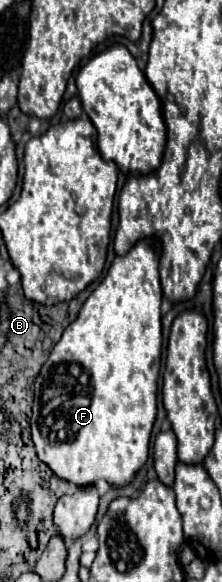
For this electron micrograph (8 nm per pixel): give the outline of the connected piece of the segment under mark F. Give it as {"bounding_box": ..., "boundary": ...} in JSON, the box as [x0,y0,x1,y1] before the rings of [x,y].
{"bounding_box":[30,238,162,486],"boundary":[[[158,238],[138,240],[128,254],[116,256],[108,274],[86,298],[78,318],[64,330],[36,378],[30,422],[36,454],[56,476],[76,486],[88,486],[100,478],[112,486],[124,486],[148,460],[162,360],[160,256],[162,244]]]}

